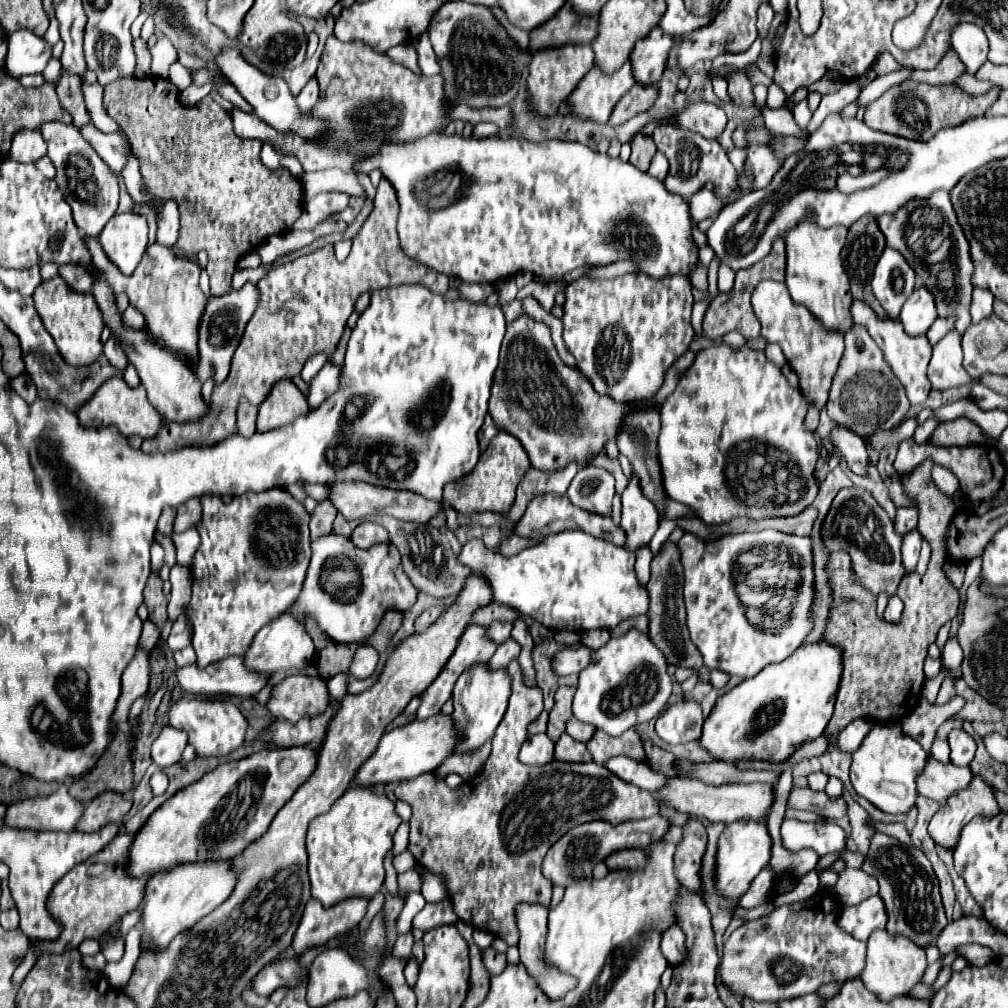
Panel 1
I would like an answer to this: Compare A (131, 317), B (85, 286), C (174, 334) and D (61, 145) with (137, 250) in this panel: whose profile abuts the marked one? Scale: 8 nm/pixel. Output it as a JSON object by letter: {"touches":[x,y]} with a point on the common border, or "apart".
{"A":"apart","B":"apart","C":{"touches":[115,264]},"D":{"touches":[105,224]}}

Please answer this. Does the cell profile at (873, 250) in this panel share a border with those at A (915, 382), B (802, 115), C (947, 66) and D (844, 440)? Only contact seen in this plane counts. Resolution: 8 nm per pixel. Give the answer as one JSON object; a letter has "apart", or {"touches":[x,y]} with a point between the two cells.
{"A":{"touches":[871,307]},"B":"apart","C":"apart","D":"apart"}

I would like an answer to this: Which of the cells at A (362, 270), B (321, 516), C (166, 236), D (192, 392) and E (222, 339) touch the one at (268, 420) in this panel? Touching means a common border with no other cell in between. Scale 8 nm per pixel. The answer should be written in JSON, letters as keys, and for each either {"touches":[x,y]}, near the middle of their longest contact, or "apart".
{"A":{"touches":[272,385]},"B":"apart","C":"apart","D":"apart","E":"apart"}

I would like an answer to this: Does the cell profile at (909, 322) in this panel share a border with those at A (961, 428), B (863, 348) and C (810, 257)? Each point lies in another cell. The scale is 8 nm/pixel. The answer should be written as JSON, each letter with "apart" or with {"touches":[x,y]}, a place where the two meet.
{"A":"apart","B":"apart","C":"apart"}

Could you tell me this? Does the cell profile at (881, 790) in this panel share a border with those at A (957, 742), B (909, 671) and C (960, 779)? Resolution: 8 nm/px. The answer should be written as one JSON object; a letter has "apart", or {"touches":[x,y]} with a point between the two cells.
{"A":"apart","B":{"touches":[887,721]},"C":{"touches":[918,773]}}

